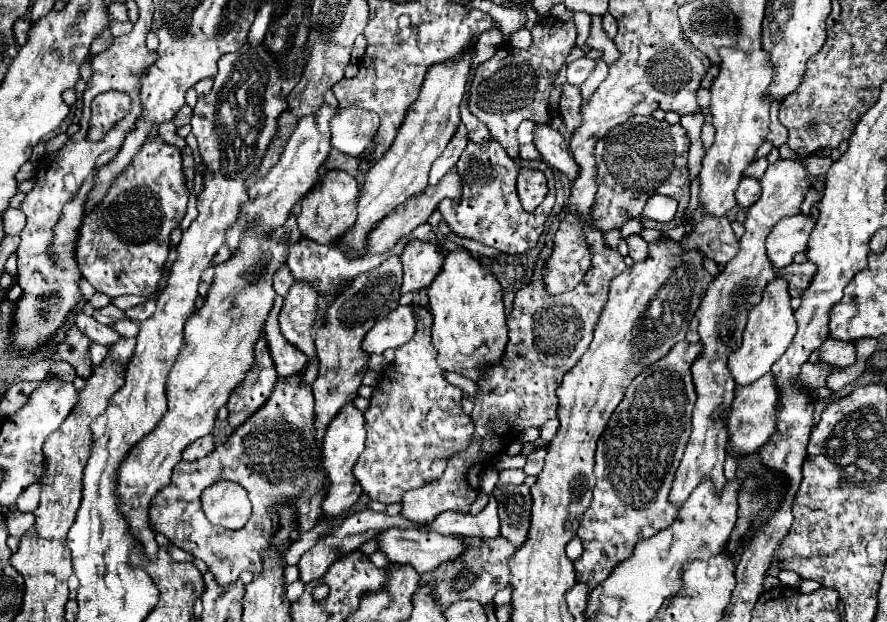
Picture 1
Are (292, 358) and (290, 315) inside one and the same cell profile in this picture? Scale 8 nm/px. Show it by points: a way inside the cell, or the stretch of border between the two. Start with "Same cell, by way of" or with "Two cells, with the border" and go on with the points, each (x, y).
Two cells, with the border (284, 298), (282, 310), (278, 317), (280, 331), (294, 347), (305, 353), (309, 360), (311, 360)

